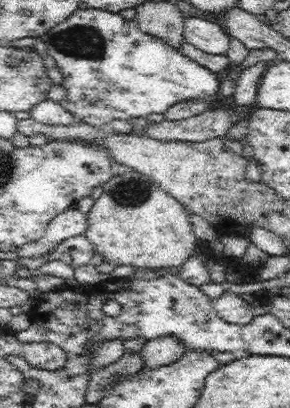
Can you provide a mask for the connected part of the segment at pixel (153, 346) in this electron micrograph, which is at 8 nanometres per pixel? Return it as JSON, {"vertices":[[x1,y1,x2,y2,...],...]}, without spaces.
{"vertices":[[172,334,151,338,151,340,148,340,144,344,140,351,144,366,148,366,149,368,173,364,173,362,177,362,185,353,185,345]]}

